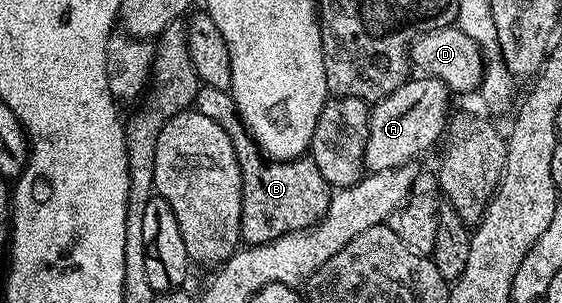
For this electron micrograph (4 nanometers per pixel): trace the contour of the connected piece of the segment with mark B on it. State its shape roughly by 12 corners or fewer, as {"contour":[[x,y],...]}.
{"contour":[[204,85],[196,111],[227,130],[241,171],[241,238],[312,228],[331,185],[308,155],[266,158],[232,95]]}

